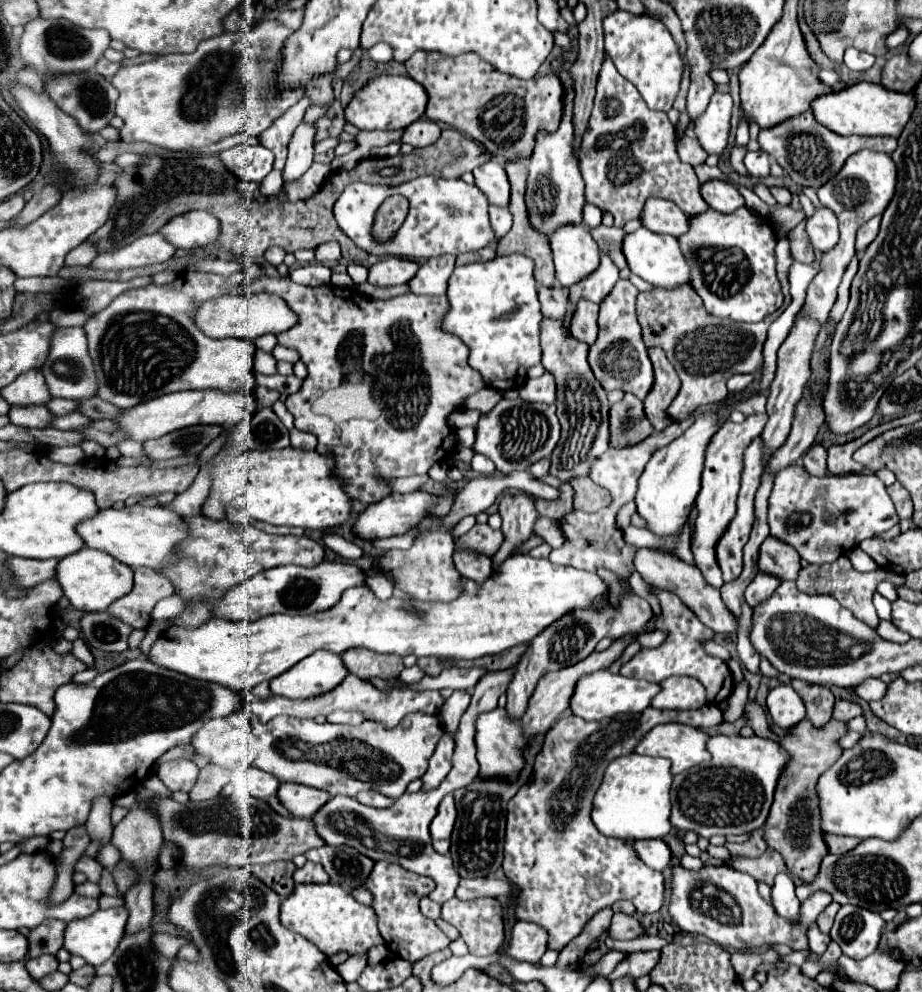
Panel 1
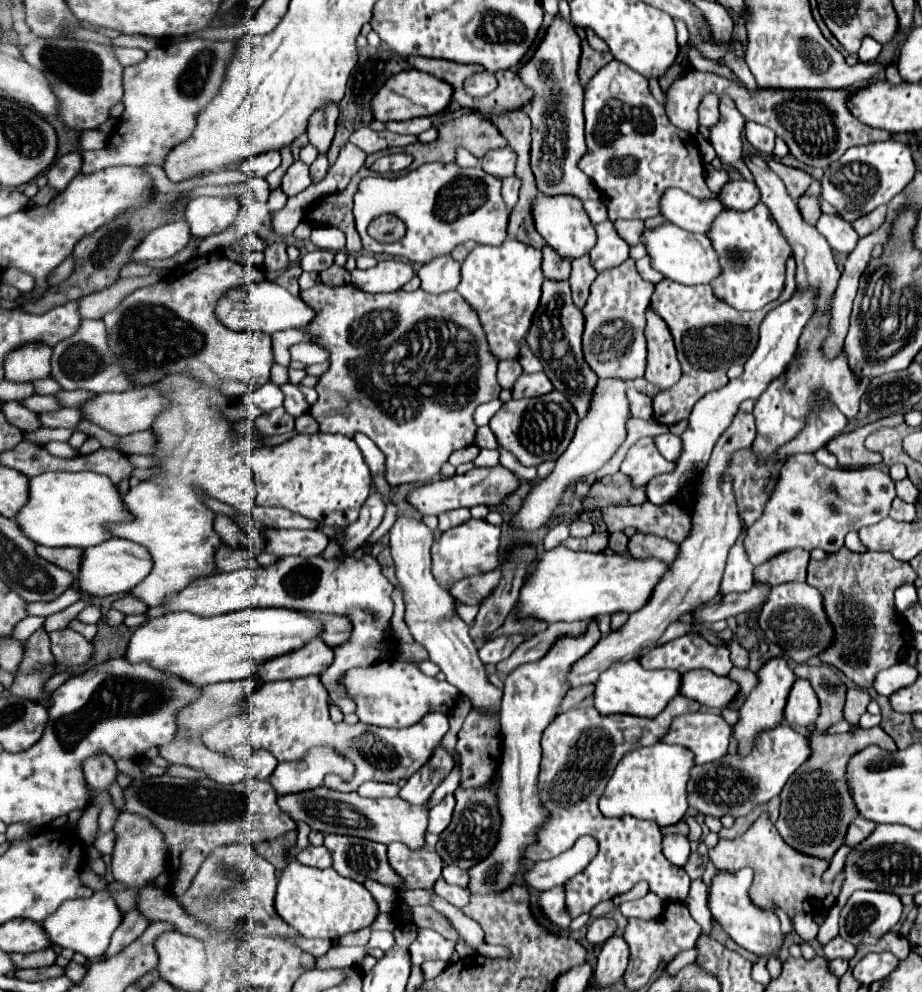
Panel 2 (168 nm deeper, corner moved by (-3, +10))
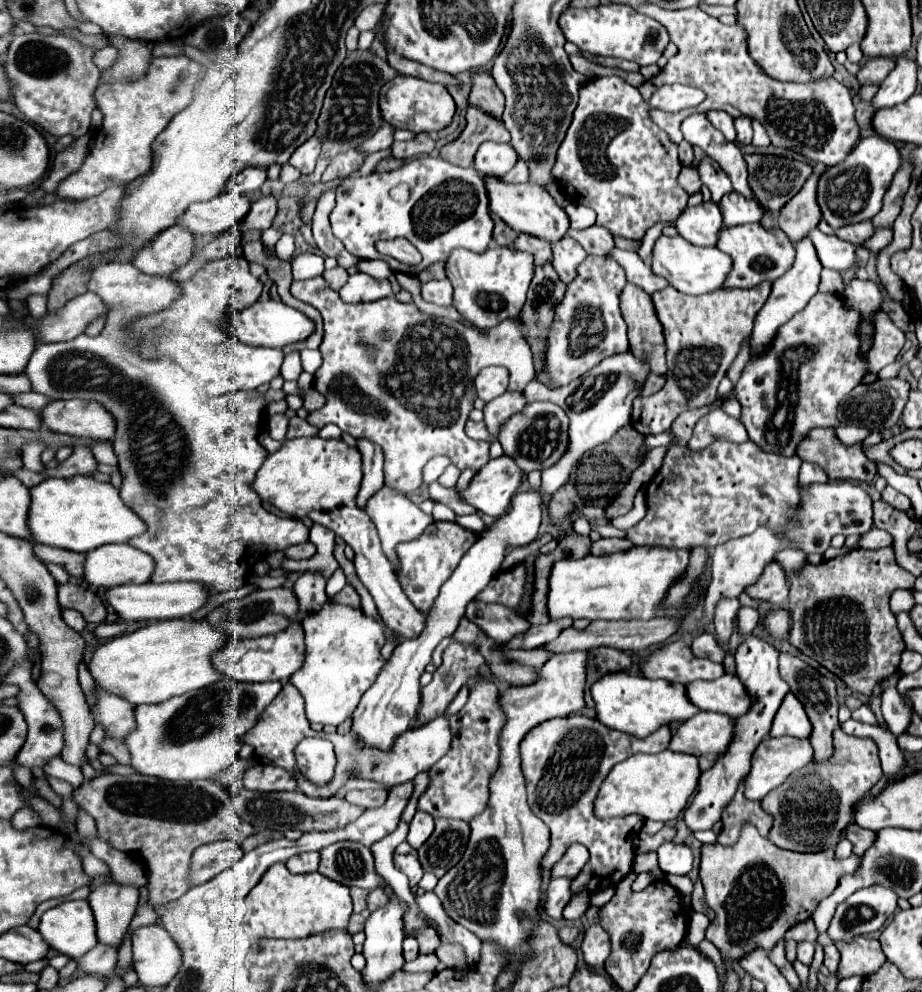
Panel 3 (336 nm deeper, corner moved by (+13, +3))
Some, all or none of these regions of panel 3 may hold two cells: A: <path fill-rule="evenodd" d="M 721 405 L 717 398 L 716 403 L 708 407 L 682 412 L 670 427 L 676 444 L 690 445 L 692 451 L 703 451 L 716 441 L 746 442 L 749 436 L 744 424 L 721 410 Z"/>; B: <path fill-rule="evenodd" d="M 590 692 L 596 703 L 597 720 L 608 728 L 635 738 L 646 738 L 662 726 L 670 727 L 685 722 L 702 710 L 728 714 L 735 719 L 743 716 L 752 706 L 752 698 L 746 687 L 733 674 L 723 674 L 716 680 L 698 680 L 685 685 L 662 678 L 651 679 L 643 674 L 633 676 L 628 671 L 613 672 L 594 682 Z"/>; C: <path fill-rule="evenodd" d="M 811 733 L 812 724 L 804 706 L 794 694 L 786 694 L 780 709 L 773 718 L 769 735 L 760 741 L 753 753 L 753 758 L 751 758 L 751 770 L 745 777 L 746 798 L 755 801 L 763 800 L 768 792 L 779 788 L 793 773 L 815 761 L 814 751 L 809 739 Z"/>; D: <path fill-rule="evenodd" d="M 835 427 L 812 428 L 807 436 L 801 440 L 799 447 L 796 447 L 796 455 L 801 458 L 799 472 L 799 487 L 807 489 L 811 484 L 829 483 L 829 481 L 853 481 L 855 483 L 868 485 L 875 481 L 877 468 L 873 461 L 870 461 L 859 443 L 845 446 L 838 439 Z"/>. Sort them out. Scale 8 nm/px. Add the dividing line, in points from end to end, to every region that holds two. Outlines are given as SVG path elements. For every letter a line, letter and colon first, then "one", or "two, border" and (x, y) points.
A: two, border (720, 408), (716, 407), (708, 411), (693, 426), (690, 444)
B: two, border (686, 685), (687, 698), (701, 710)
C: two, border (769, 735), (792, 735), (808, 739)
D: two, border (801, 461), (815, 463), (829, 480)

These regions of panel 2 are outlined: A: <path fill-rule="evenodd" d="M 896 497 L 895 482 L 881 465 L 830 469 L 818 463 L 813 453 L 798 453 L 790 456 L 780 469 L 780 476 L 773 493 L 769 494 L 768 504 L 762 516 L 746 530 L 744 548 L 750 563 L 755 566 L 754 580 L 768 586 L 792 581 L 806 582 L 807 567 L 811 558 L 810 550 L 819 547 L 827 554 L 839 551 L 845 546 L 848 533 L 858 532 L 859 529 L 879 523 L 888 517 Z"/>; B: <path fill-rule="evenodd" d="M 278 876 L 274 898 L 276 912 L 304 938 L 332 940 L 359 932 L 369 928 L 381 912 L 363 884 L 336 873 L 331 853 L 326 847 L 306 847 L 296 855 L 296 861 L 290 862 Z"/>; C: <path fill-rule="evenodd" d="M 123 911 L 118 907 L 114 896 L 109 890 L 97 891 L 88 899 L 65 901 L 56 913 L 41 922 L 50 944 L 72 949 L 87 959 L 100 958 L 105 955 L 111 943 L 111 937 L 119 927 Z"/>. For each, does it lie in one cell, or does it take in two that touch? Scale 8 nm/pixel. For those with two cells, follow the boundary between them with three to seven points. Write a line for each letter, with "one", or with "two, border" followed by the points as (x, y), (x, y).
A: two, border (808, 552), (801, 547), (790, 548), (755, 566)
B: two, border (296, 861), (317, 868), (332, 867)
C: one

